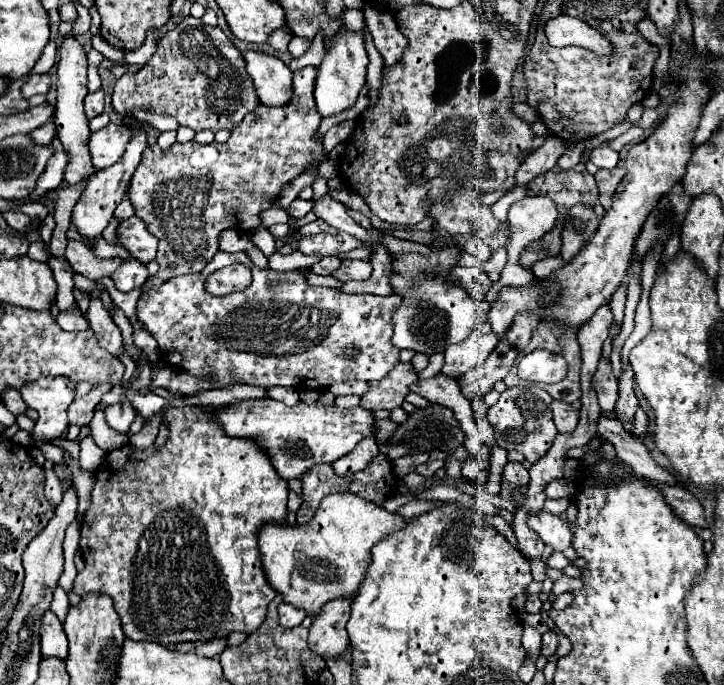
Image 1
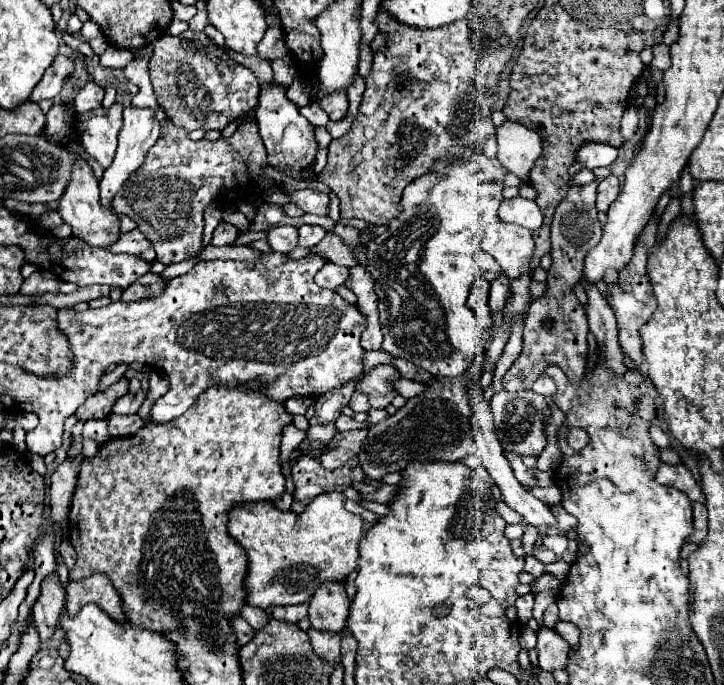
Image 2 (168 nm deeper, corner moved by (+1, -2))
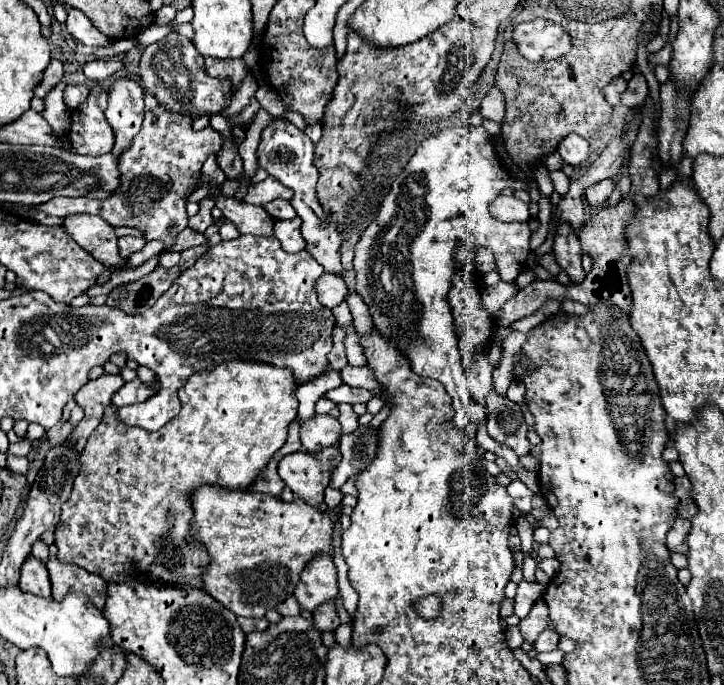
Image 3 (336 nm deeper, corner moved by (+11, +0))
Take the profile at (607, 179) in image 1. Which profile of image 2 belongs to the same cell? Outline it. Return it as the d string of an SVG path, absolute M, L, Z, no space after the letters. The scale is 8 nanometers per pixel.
M615 175L605 177L597 187L597 209L607 211L609 205L617 199L617 195L619 195L619 179Z

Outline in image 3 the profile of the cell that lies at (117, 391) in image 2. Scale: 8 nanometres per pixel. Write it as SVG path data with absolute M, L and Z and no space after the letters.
M101 375L99 379L95 381L89 381L85 383L77 395L75 395L75 401L79 407L83 407L85 411L85 417L83 421L75 427L75 431L69 435L67 439L67 447L71 447L75 453L83 451L85 443L87 443L87 437L97 429L97 425L101 423L103 419L103 411L107 405L111 405L111 395L123 387L123 379L121 375Z

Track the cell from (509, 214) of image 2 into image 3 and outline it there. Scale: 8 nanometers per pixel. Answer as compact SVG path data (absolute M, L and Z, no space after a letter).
M499 195L491 203L489 211L497 221L529 221L529 217L531 217L529 205L521 199L517 199L515 195L511 195L511 197Z

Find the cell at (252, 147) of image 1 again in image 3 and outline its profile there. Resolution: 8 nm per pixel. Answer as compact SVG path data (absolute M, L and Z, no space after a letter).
M157 107L153 111L145 111L141 131L135 135L131 147L119 159L121 187L117 187L117 191L113 191L113 195L109 195L107 199L57 197L37 207L25 207L25 205L5 205L5 207L15 211L17 215L25 215L29 211L41 211L57 217L65 217L69 213L99 215L115 227L127 225L139 229L147 241L161 239L165 243L165 249L171 251L177 235L189 223L185 207L187 207L187 197L197 183L199 171L211 153L213 155L221 153L223 141L225 141L223 135L217 133L213 127L205 127L203 131L193 131L189 115L169 113L163 107Z

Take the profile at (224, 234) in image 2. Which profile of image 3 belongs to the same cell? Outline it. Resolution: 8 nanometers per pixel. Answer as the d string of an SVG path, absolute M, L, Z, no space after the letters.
M203 199L199 205L201 205L201 209L199 209L197 215L193 215L193 217L189 219L189 227L195 229L195 231L201 231L201 233L203 233L209 225L213 225L211 209L215 207L215 203L211 203L211 199Z

